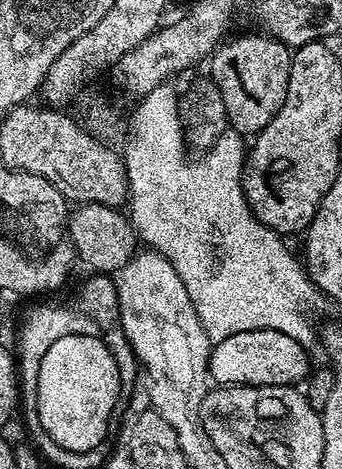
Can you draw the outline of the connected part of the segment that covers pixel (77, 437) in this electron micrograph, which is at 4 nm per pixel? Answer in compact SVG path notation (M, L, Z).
M65 335L47 347L37 372L37 418L52 444L80 453L102 448L113 408L121 400L121 376L115 357L99 338Z

